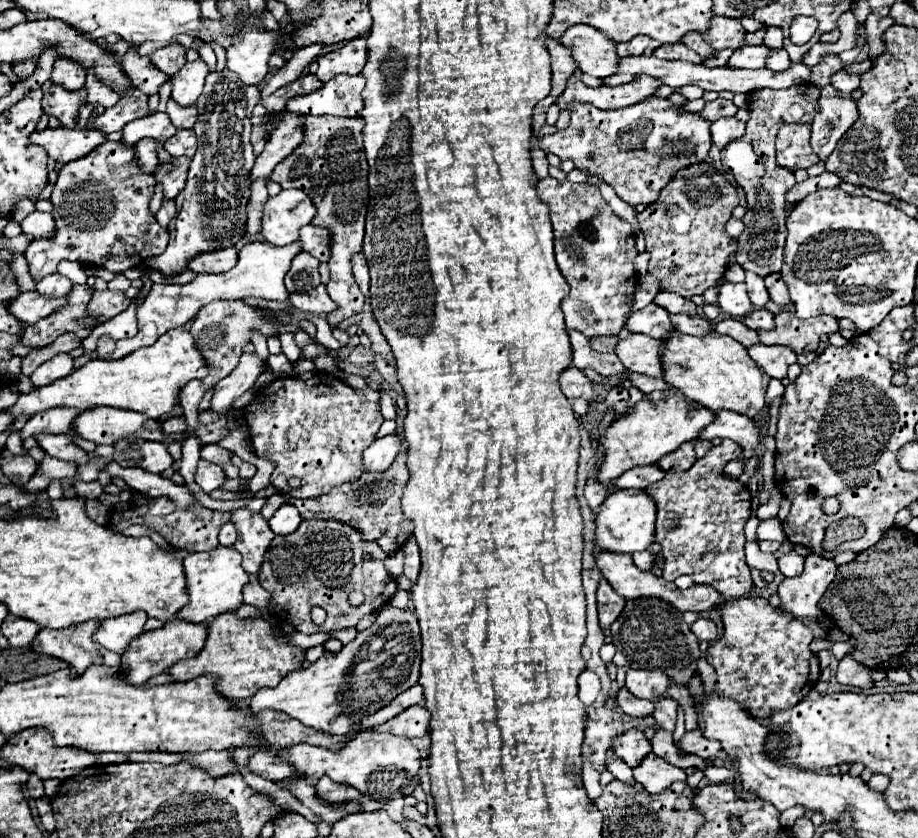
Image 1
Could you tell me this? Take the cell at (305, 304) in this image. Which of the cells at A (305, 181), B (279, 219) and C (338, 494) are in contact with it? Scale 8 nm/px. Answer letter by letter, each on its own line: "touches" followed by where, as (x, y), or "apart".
A: touches (332, 300)
B: apart
C: apart

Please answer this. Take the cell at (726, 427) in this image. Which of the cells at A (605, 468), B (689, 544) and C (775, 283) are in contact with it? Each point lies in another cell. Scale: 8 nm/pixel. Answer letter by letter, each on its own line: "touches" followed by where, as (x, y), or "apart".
A: touches (705, 426)
B: touches (734, 442)
C: apart

